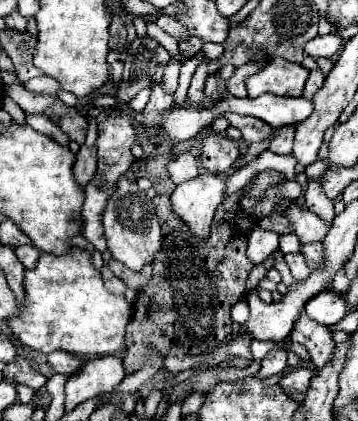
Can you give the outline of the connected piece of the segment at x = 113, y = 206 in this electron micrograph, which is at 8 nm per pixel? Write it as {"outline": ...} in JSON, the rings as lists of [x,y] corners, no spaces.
{"outline":[[[124,175],[118,179],[116,189],[108,199],[108,207],[104,213],[104,235],[108,241],[108,249],[112,251],[112,257],[122,261],[126,267],[134,271],[142,269],[144,263],[152,261],[154,253],[160,249],[162,233],[160,233],[156,209],[152,201],[144,195],[144,191],[140,193],[138,185]]]}

